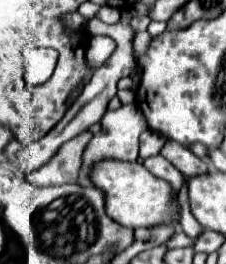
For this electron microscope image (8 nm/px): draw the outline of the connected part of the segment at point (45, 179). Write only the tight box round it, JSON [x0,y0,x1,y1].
[27,131,93,185]

